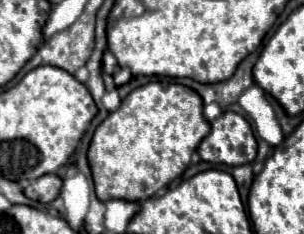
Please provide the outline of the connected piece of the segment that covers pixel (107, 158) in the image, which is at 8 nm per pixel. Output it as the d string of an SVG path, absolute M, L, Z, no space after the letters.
M147 83L131 91L121 107L97 129L89 147L95 193L99 199L145 201L187 169L193 151L211 131L203 117L203 99L179 83Z

